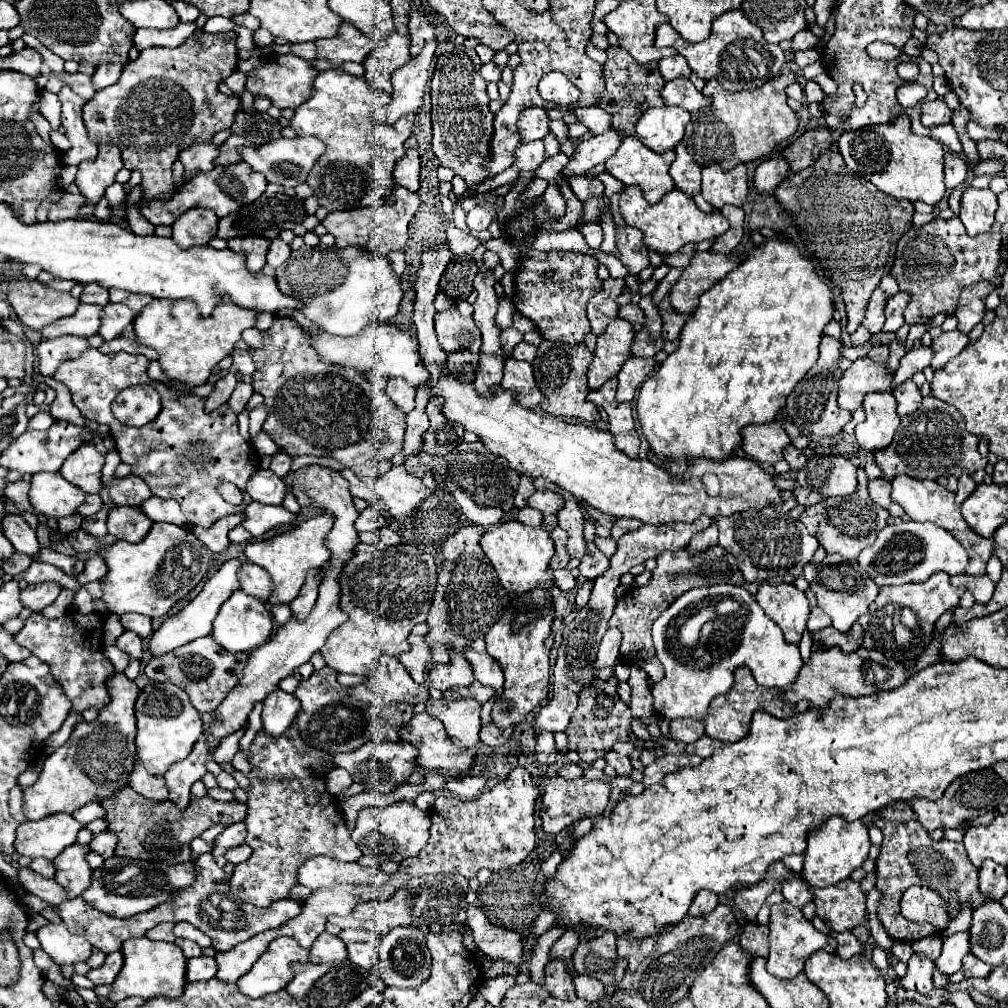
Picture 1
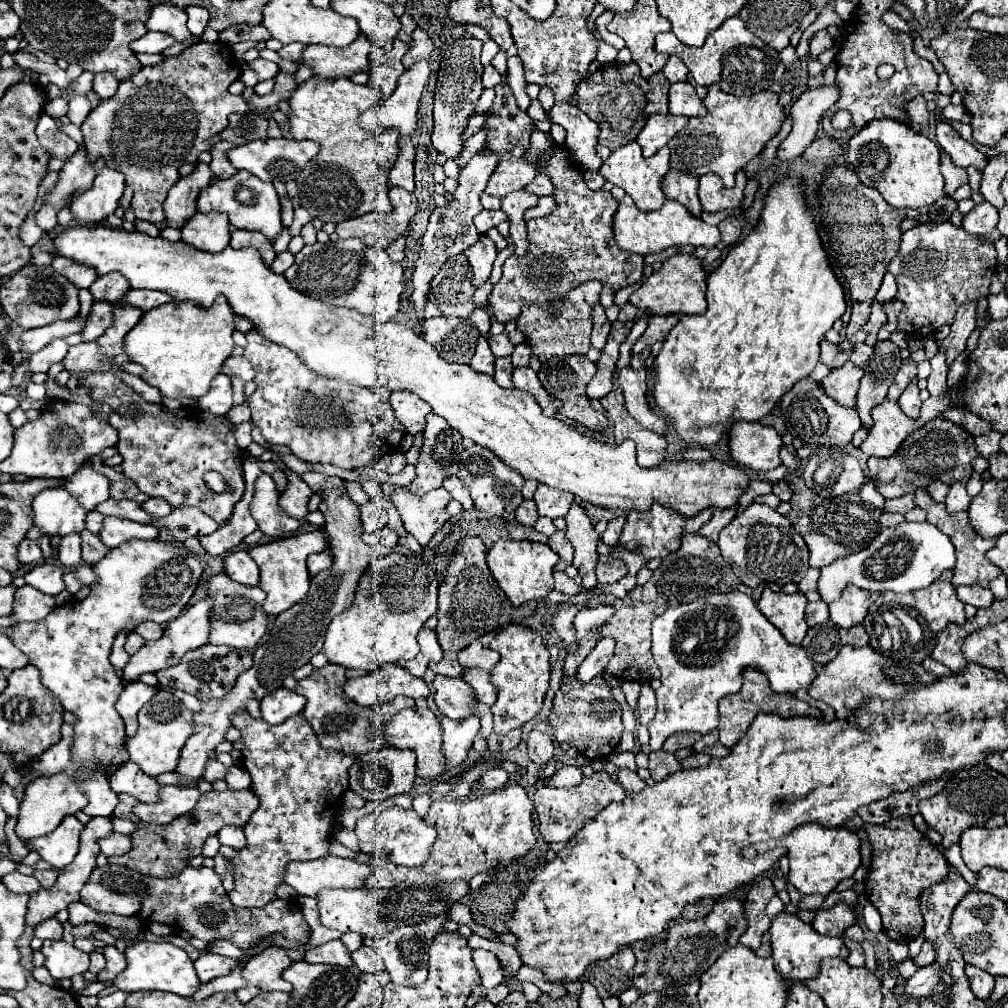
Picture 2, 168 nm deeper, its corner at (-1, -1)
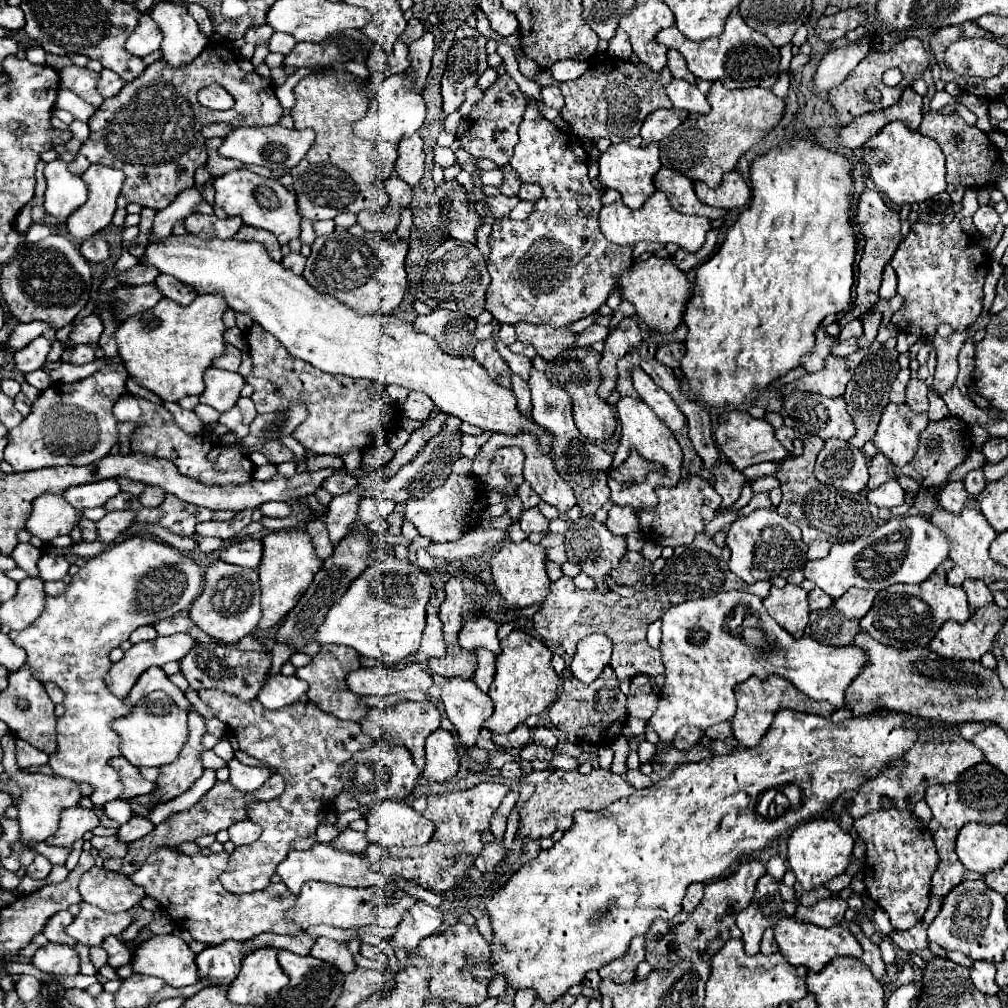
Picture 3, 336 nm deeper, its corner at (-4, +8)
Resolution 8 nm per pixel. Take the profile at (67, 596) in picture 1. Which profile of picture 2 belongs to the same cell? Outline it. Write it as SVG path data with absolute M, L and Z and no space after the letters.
M84 529L80 533L80 537L82 537L82 561L84 563L94 565L96 561L100 561L108 553L108 547L102 545L100 539L98 539L98 535L90 533L88 529Z

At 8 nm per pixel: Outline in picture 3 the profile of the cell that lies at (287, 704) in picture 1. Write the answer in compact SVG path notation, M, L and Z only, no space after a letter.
M277 674L267 680L267 684L261 688L257 700L269 710L277 710L287 704L295 704L305 692L307 692L305 680L301 680L297 676Z

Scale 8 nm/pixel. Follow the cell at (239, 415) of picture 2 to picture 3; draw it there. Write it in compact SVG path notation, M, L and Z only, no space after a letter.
M239 398L239 400L237 400L237 408L241 410L241 414L243 414L243 422L245 422L245 424L249 424L249 422L257 416L251 398Z

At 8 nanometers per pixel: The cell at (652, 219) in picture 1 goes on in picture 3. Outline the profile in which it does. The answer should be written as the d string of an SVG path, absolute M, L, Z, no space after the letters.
M655 192L639 210L629 210L621 200L603 206L601 214L599 214L599 222L601 222L601 232L605 234L605 238L613 244L619 246L633 246L641 240L645 242L673 242L677 246L681 246L683 250L695 252L703 246L707 232L711 230L711 220L703 218L703 216L685 216L679 214L677 210L673 210L673 206L669 206L665 194Z

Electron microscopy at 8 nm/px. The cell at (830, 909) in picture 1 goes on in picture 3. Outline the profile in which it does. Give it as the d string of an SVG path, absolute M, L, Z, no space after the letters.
M831 896L827 900L817 902L815 906L797 906L795 918L801 922L811 922L815 926L823 926L823 928L831 928L835 924L839 924L843 920L843 914L847 910L847 902Z

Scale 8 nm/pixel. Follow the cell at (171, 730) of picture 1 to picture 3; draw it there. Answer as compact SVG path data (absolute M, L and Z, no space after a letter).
M153 692L131 708L127 718L117 718L113 730L119 732L123 744L123 756L137 768L141 766L165 766L177 758L187 742L187 712L181 710L175 700L165 692Z

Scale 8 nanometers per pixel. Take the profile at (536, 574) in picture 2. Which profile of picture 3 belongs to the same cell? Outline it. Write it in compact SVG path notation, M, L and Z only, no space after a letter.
M529 540L503 542L501 550L491 558L491 570L493 570L493 582L509 608L525 608L545 600L551 584L545 564L547 564L547 554L545 548L541 548L539 544L531 544Z

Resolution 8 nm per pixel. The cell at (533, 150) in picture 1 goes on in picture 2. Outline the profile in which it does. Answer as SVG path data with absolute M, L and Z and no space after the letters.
M524 157L520 159L510 159L510 161L500 161L498 167L494 169L488 187L484 189L488 195L492 197L506 197L512 191L524 189L530 179L534 179L534 175L538 175L534 163L526 161Z

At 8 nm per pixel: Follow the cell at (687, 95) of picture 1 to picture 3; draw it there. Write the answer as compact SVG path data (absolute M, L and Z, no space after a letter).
M673 78L671 84L667 86L667 96L673 102L673 106L679 110L687 110L695 114L707 114L711 110L709 102L699 92L699 88L695 84L689 84L687 80Z

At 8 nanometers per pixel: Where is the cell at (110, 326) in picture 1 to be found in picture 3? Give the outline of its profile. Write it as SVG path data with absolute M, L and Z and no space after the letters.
M89 314L85 316L77 326L73 326L69 338L75 344L89 344L89 342L97 342L99 336L103 332L103 322L97 314Z

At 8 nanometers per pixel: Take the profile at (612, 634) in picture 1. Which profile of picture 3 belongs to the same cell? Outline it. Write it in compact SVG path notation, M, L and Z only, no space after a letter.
M589 634L577 644L577 652L571 660L571 672L577 680L589 684L609 664L613 642L605 634Z

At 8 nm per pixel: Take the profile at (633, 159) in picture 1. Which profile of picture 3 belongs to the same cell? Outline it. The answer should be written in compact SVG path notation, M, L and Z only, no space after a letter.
M635 136L631 140L623 140L619 144L611 144L607 148L607 152L601 154L599 158L599 182L603 182L607 188L615 188L621 192L621 198L625 202L625 206L629 208L641 208L645 204L645 200L655 192L653 186L653 176L657 174L657 170L661 168L659 162L659 146L657 144L649 144L649 146L641 146L641 138Z

